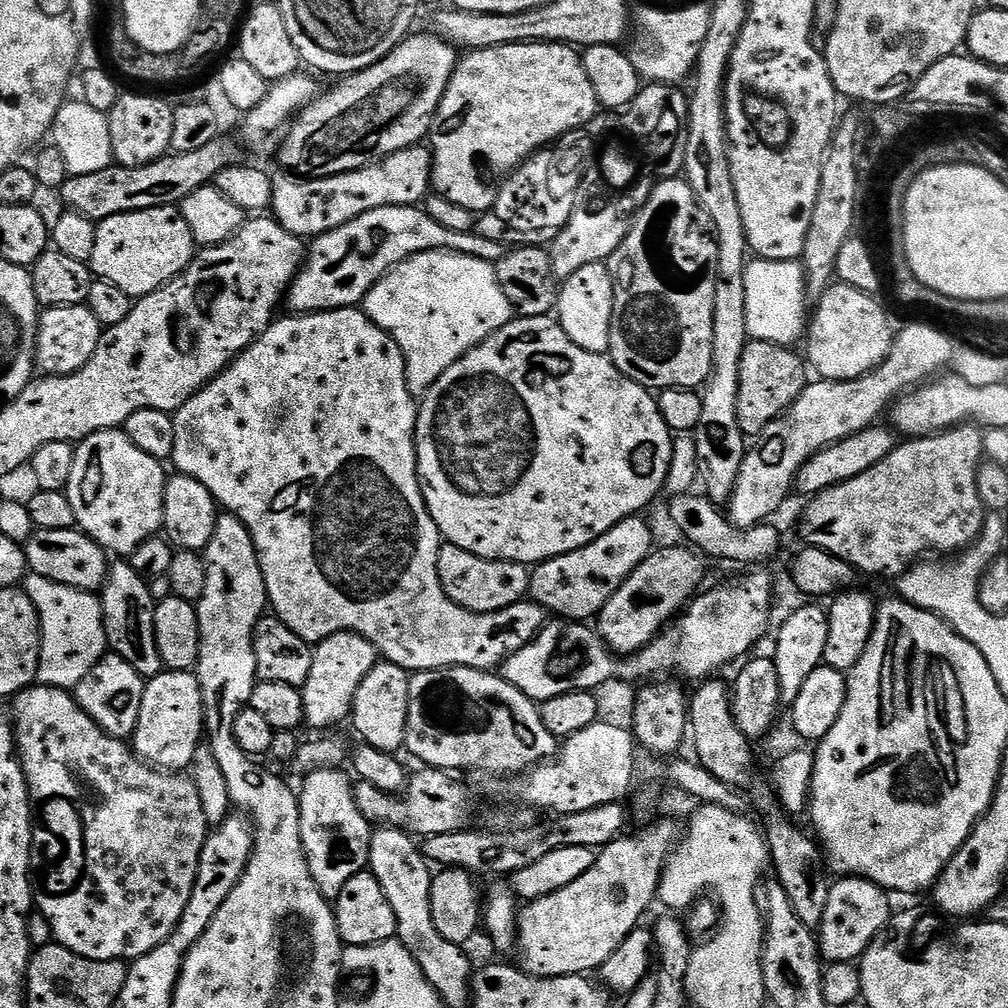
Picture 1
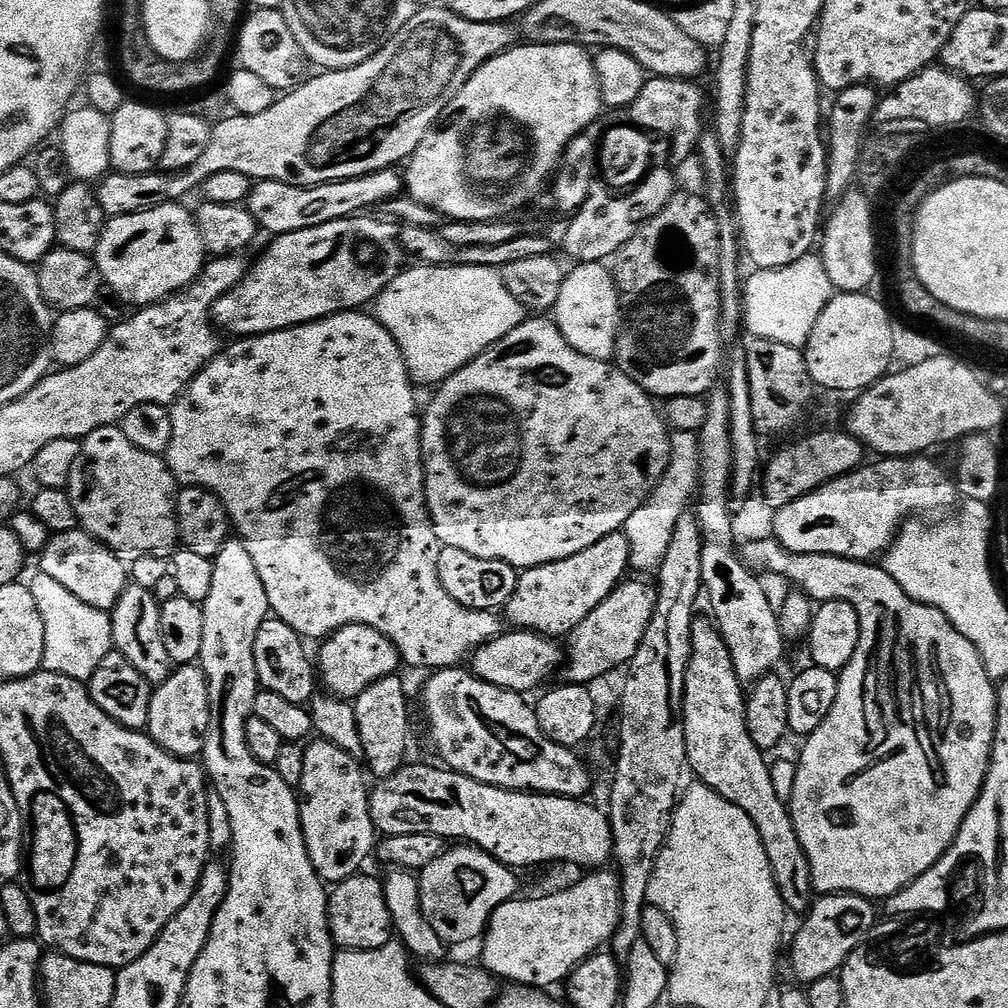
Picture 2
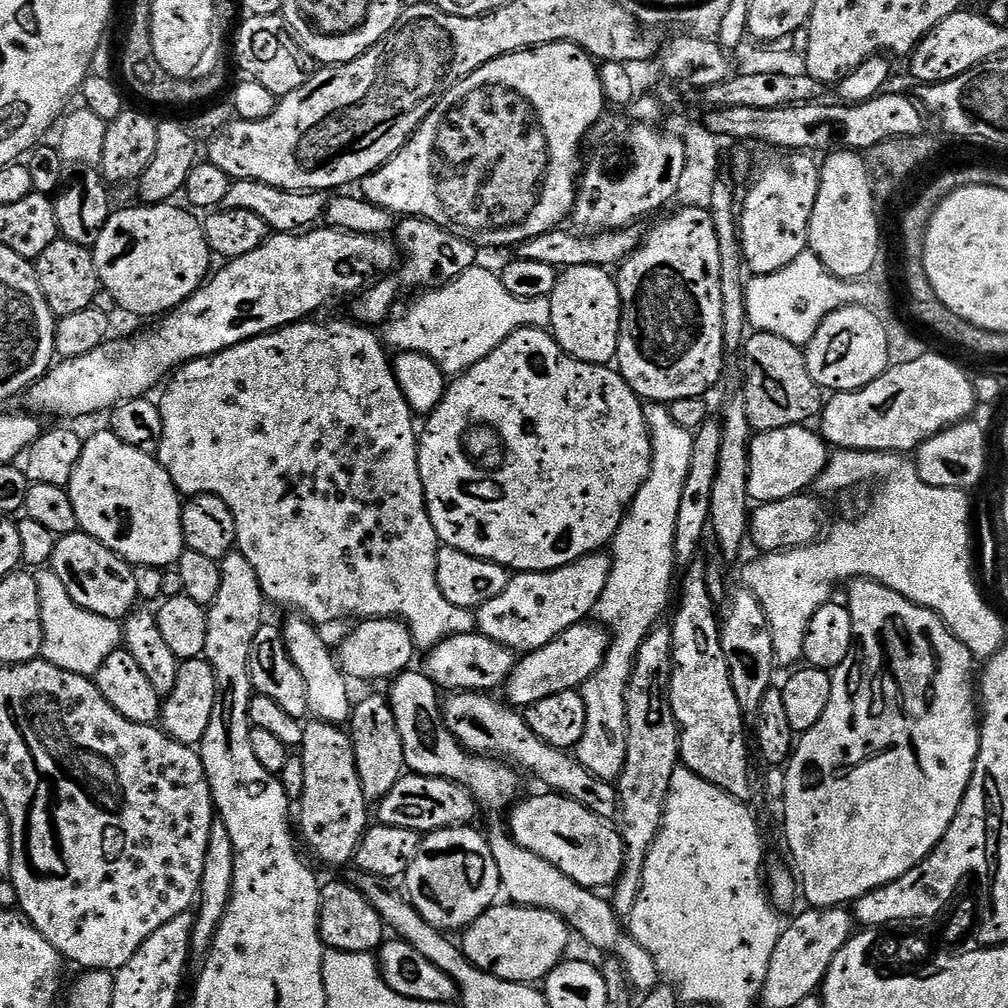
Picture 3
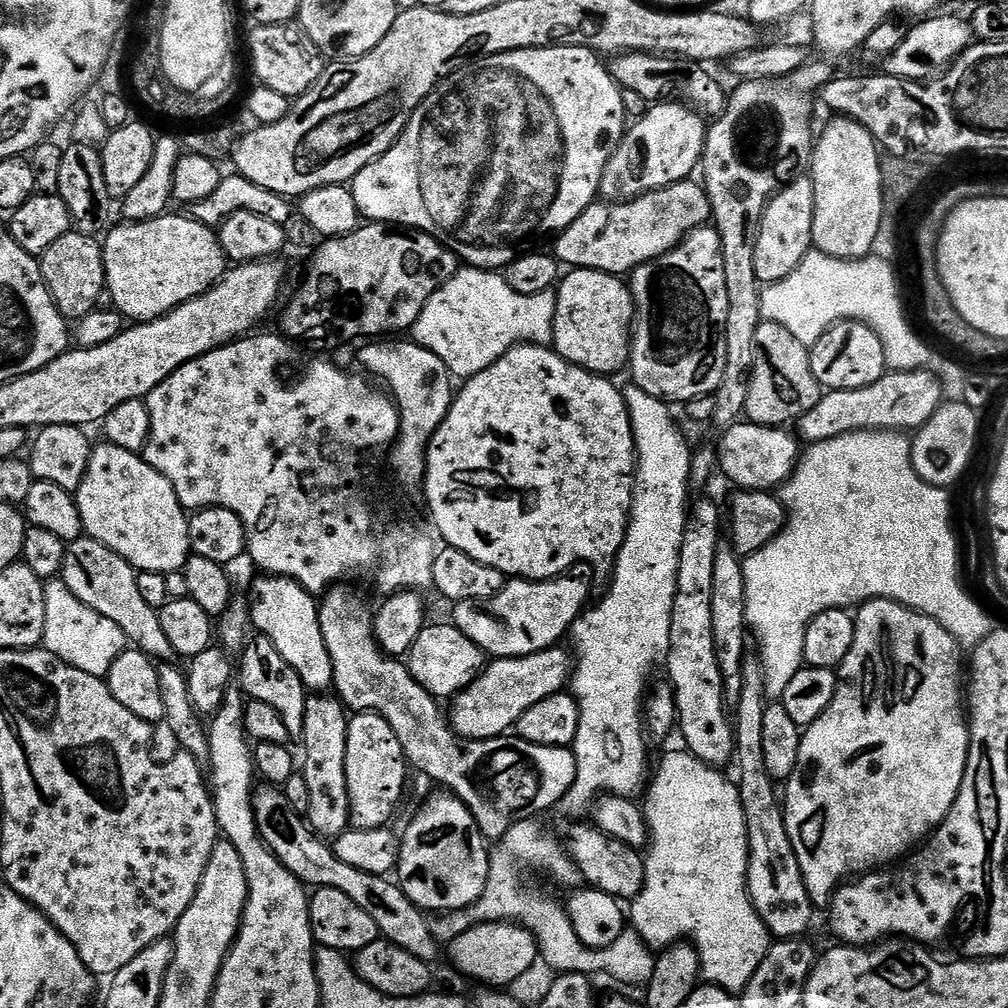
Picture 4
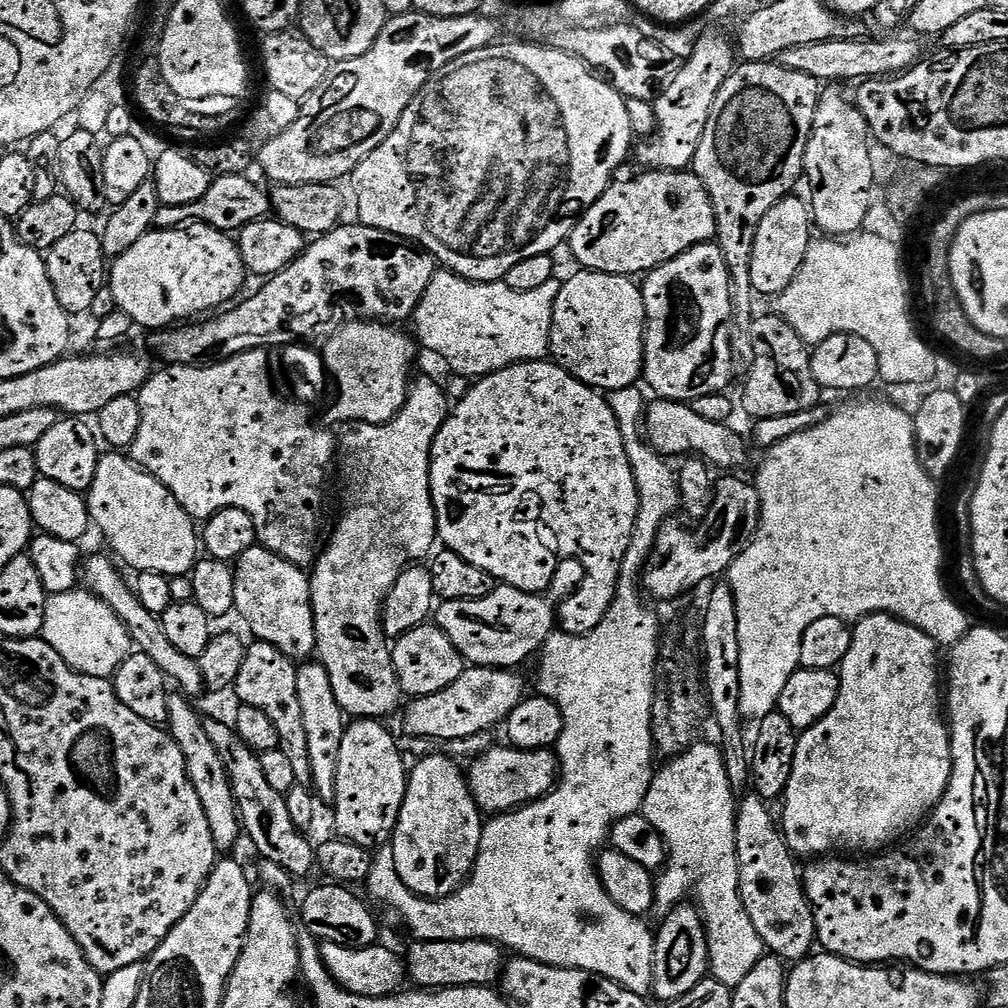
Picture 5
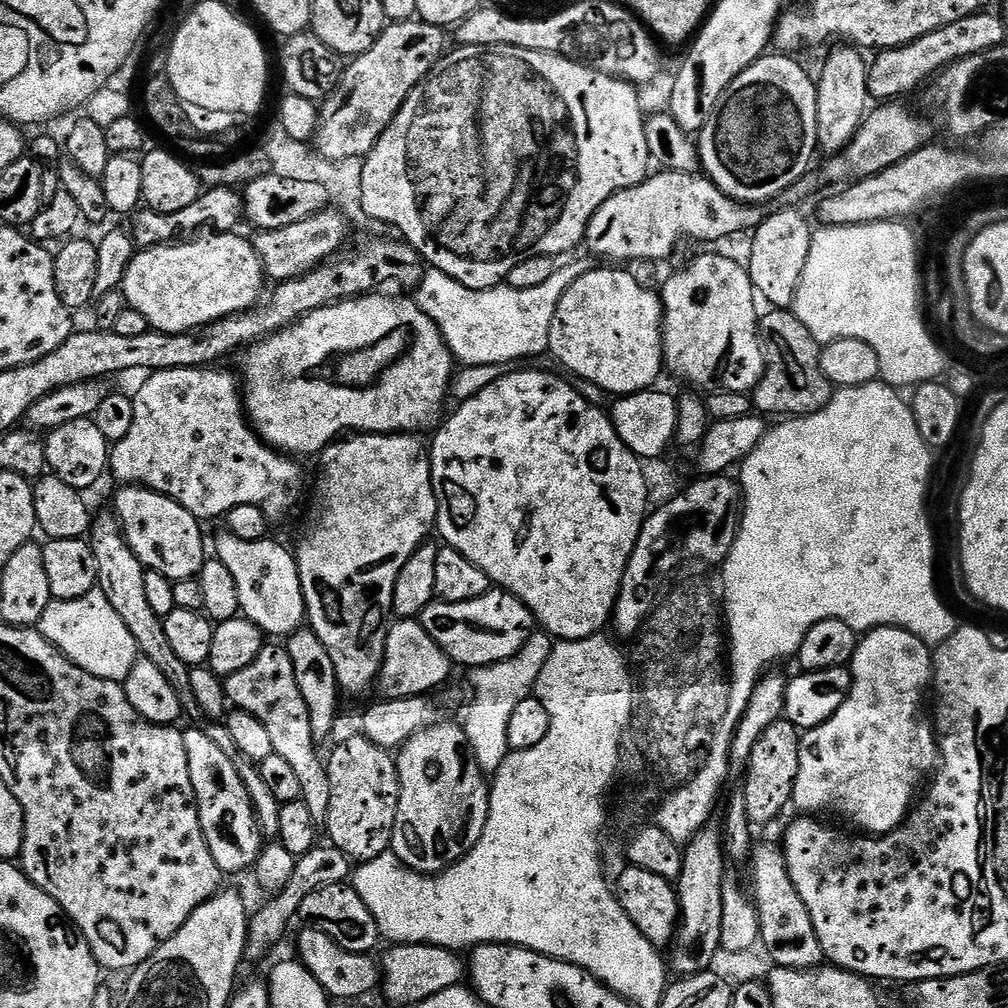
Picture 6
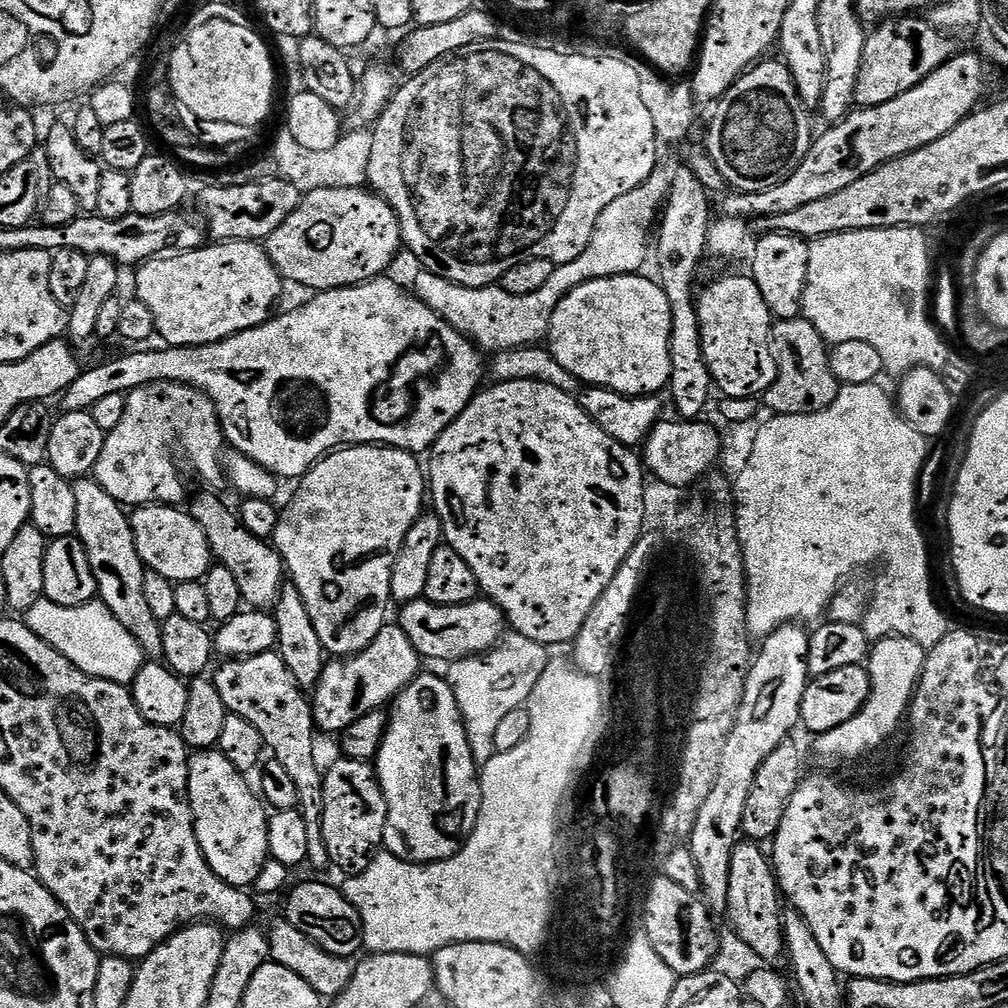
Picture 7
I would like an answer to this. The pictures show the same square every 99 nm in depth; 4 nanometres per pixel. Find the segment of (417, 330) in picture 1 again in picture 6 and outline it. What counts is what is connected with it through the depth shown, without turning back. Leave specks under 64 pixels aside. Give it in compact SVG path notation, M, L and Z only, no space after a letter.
M580 260L565 268L564 265L557 267L549 280L542 282L542 286L534 286L534 290L497 286L475 292L462 286L462 282L442 274L442 270L429 267L414 289L414 299L422 314L426 314L426 318L430 318L430 322L434 322L440 331L457 365L492 368L495 364L512 364L515 360L528 360L531 356L548 352L554 310L558 310L562 294L566 294L573 282L589 270L590 264Z

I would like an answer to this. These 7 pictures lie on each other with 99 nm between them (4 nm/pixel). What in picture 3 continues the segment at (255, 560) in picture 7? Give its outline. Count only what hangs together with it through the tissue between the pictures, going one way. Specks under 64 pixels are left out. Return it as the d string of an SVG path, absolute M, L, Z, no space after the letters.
M292 614L289 617L288 621L283 621L282 631L286 650L290 654L294 666L298 666L302 679L306 682L308 716L327 724L347 725L351 721L354 707L354 696L348 693L349 677L345 676L333 649L331 652L327 642L320 637L321 629L311 620L306 620L299 614Z

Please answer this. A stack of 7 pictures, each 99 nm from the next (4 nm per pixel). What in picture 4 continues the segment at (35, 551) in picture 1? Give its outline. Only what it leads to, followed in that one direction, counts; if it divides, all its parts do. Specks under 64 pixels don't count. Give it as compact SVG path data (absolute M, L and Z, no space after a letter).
M91 538L73 540L65 547L59 579L78 598L78 602L86 602L90 610L98 610L102 618L110 618L110 622L122 626L124 636L129 645L135 646L141 652L152 657L156 662L172 662L177 659L174 646L166 638L162 630L159 611L146 606L142 594L138 591L136 569L126 558L114 554L102 542Z

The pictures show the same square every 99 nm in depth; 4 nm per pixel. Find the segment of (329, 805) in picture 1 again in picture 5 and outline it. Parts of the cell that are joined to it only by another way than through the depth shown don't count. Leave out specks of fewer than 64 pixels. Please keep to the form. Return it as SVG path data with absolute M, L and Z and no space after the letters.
M301 663L296 669L296 677L298 678L298 702L302 705L302 722L306 726L306 747L310 750L311 787L321 801L332 802L336 799L338 754L342 751L346 713L342 710L342 706L338 706L338 698L334 698L334 686L330 686L330 674L326 674L323 664Z

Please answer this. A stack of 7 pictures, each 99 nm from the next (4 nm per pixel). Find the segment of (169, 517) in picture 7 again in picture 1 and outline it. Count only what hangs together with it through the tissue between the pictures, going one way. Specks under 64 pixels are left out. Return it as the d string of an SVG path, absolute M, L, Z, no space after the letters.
M108 428L104 432L95 432L93 436L87 436L85 440L79 441L75 445L76 453L74 454L74 470L70 470L70 482L66 489L66 495L70 498L70 506L74 506L74 514L79 531L85 532L91 540L95 540L101 548L109 553L117 552L117 557L131 557L132 552L138 546L142 546L142 542L153 539L164 527L164 485L166 483L165 465L159 460L150 458L150 454L146 454L142 450L138 450L138 446L134 446L134 442L130 442L128 435L122 430Z

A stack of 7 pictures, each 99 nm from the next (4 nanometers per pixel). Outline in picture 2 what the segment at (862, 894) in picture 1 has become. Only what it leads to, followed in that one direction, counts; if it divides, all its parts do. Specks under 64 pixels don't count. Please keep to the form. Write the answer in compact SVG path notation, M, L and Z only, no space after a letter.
M835 892L833 896L821 895L801 919L805 920L801 922L800 929L797 930L796 937L792 940L792 972L801 980L797 981L807 986L818 982L818 978L837 975L850 958L850 954L854 954L854 950L867 938L872 927L878 922L876 908L877 905L873 901L858 894Z

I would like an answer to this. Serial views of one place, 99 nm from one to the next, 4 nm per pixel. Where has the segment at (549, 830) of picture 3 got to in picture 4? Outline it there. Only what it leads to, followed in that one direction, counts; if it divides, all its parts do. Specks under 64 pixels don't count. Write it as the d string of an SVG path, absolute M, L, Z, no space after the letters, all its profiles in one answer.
M568 822L564 828L563 845L564 851L572 861L576 863L576 871L581 877L584 876L589 885L593 888L599 888L600 891L615 896L621 902L631 902L640 895L640 891L644 884L644 864L645 857L641 855L637 849L630 846L622 846L622 842L614 842L614 838L610 838L606 834L602 834L591 823L576 824L580 822Z

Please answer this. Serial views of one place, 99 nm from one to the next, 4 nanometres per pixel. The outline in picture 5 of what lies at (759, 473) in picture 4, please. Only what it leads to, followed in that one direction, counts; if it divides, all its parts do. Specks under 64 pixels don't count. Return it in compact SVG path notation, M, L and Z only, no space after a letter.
M653 399L647 405L644 413L643 429L648 443L665 458L683 457L685 454L695 454L702 460L707 460L713 469L740 470L748 460L748 448L744 440L728 424L706 422L706 418L694 414L691 403L678 400Z

